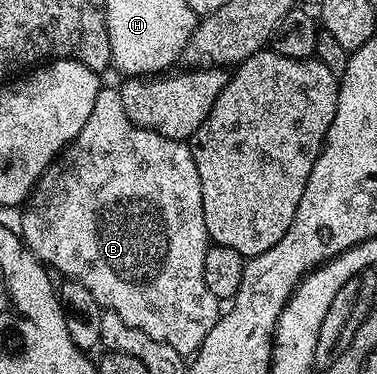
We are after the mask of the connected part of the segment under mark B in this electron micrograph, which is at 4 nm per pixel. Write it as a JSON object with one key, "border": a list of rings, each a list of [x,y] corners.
{"border":[[[101,86],[98,97],[94,101],[94,109],[90,109],[90,117],[86,117],[86,125],[82,125],[82,133],[73,139],[59,155],[53,159],[52,164],[40,175],[32,194],[28,196],[22,207],[22,236],[24,246],[49,268],[58,270],[68,279],[76,279],[98,301],[98,305],[105,311],[118,313],[126,325],[134,329],[142,329],[146,337],[154,337],[154,341],[162,341],[185,357],[195,356],[200,350],[202,341],[206,341],[206,333],[214,329],[222,314],[221,300],[206,289],[206,277],[202,277],[202,264],[206,262],[206,253],[210,246],[206,217],[202,217],[202,181],[198,181],[198,165],[194,165],[194,157],[190,153],[187,142],[170,137],[162,137],[150,129],[133,127],[122,109],[122,97],[115,86]]]}

